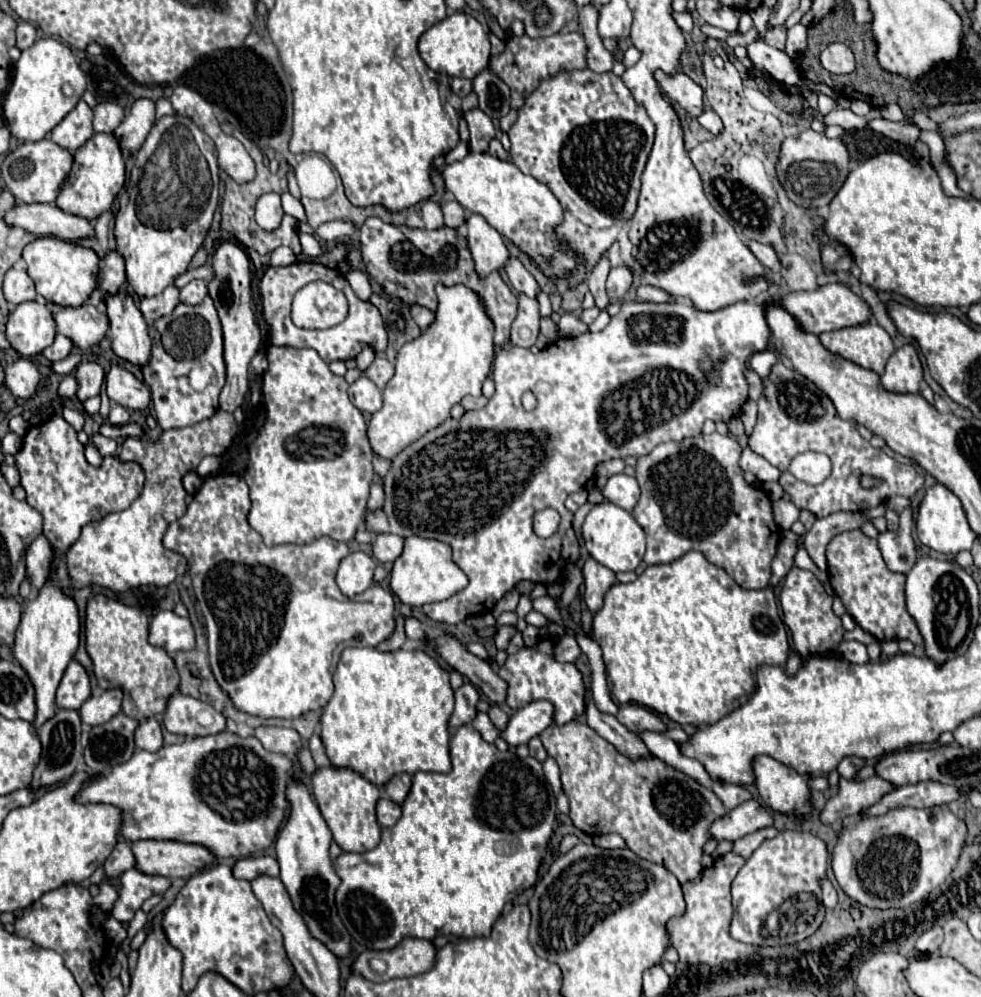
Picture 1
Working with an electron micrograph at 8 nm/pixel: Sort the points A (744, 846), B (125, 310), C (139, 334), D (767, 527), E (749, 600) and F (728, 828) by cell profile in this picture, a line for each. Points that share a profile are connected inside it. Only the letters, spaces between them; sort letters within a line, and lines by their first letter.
A
B C
D
E
F

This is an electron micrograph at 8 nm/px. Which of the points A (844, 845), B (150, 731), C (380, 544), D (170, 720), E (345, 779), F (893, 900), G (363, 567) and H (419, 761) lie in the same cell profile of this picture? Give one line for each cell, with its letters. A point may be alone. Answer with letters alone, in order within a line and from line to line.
A F
B
C
D
E
G
H

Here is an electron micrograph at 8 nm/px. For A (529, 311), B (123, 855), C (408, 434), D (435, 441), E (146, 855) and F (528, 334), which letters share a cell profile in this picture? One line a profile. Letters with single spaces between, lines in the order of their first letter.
A F
B
C
D
E

